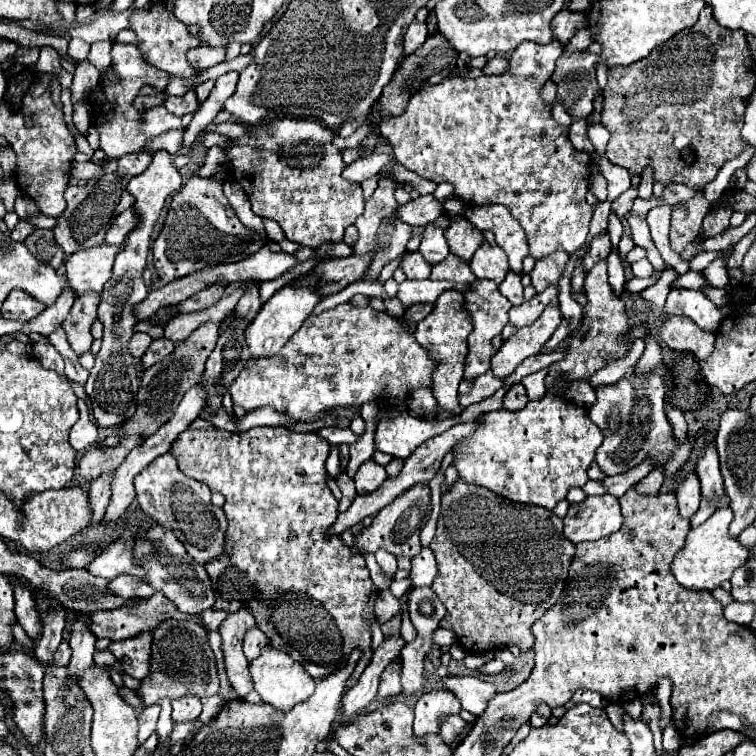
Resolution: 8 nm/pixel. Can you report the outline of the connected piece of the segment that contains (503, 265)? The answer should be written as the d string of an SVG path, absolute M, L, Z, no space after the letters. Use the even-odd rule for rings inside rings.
M487 241L479 245L479 249L469 261L469 267L479 279L491 279L495 283L501 283L509 271L505 251L499 245Z

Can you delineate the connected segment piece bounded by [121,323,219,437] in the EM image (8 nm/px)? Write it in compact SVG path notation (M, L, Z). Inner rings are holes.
M203 323L185 341L179 341L175 345L175 351L169 357L157 361L155 365L151 365L143 373L141 387L139 387L139 393L137 393L137 411L123 425L123 429L121 429L123 435L139 433L143 437L149 437L159 429L159 425L167 423L167 417L171 417L171 413L175 413L175 405L179 405L183 395L195 383L201 381L203 371L205 371L205 361L207 361L209 353L213 351L215 343L217 343L217 337L219 337L219 325L217 323Z

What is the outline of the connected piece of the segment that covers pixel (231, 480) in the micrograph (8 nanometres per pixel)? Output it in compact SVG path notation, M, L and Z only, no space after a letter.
M255 427L243 433L229 433L223 429L187 429L173 441L171 453L187 477L203 481L209 485L211 493L225 495L223 511L229 527L223 553L205 565L217 593L215 609L227 613L245 607L251 609L257 627L265 631L269 645L283 649L301 661L307 673L315 679L341 669L351 651L361 647L363 657L349 679L351 687L372 657L370 626L376 620L374 605L379 591L371 581L365 557L353 553L339 535L327 537L339 515L339 503L327 485L325 459L329 447L327 439L319 437L315 431L297 433L275 427Z

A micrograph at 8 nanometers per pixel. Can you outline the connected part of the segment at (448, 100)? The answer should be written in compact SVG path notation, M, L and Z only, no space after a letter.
M525 41L509 57L509 69L505 73L479 79L451 77L441 85L425 85L411 97L403 115L385 117L379 127L389 139L395 159L409 171L435 183L449 181L455 187L455 197L463 199L467 205L505 205L525 229L529 255L535 259L547 257L559 245L569 253L581 249L593 215L593 207L585 199L591 181L591 155L571 145L567 129L555 123L549 105L541 97L541 87L551 79L555 69L553 61L557 61L561 53L563 47L557 41L551 41L551 45Z

